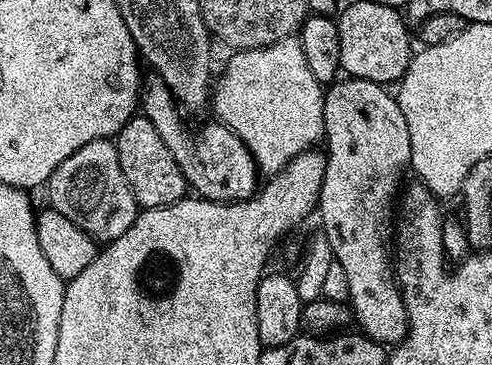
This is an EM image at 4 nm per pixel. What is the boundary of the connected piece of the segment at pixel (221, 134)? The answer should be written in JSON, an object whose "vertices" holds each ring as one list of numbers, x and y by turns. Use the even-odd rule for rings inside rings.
{"vertices":[[150,75,147,81,145,78,140,89,140,113,148,118,156,131,160,131,164,143,168,143,168,151,172,151,186,177,187,186,197,196,205,197,208,201,225,202,247,201,249,197,255,196,260,185,260,170,248,147,227,125,221,123,206,125,193,137,182,122,183,114,178,102,161,77]]}

